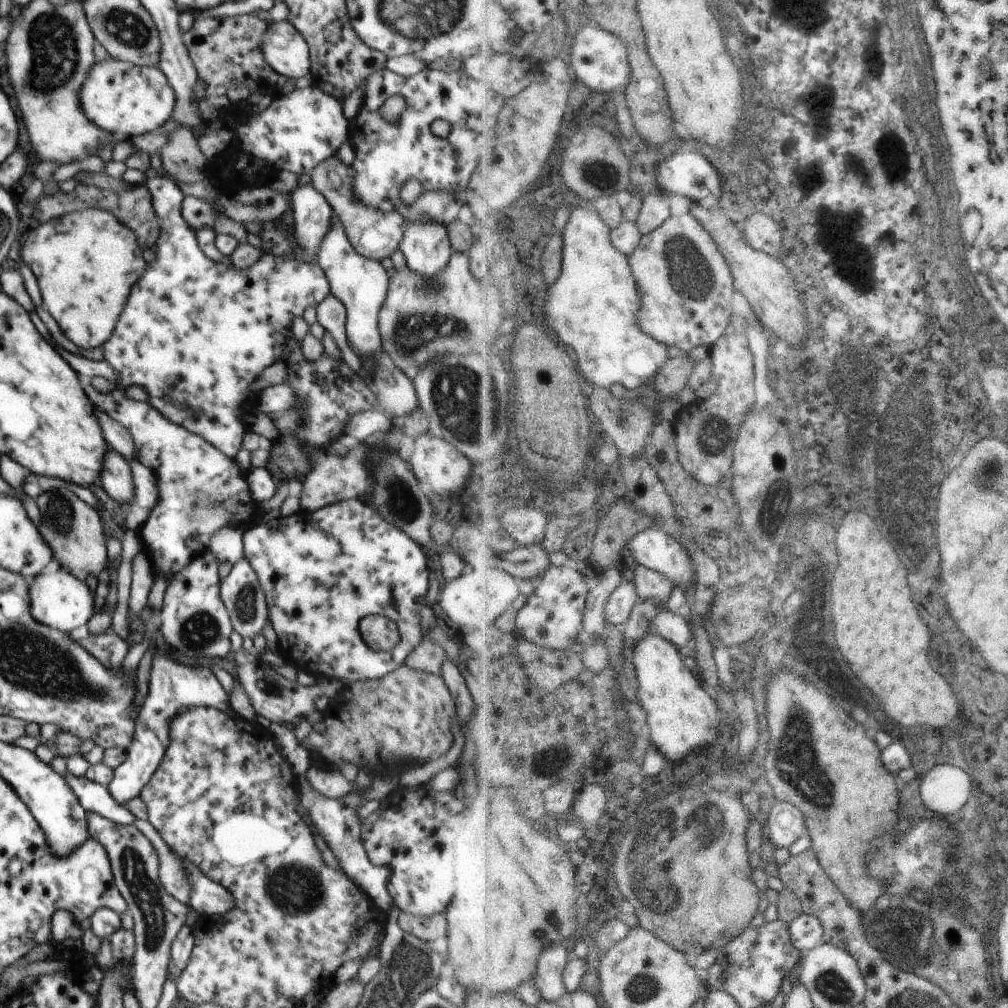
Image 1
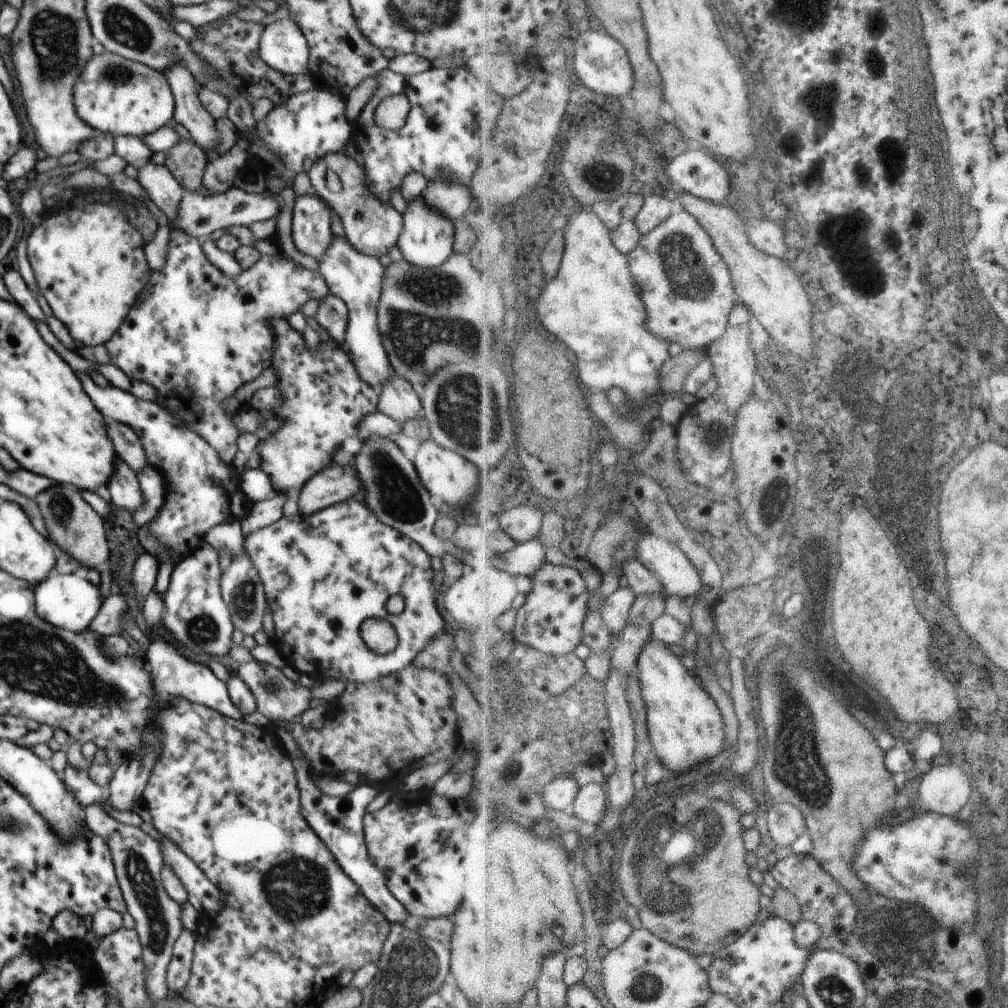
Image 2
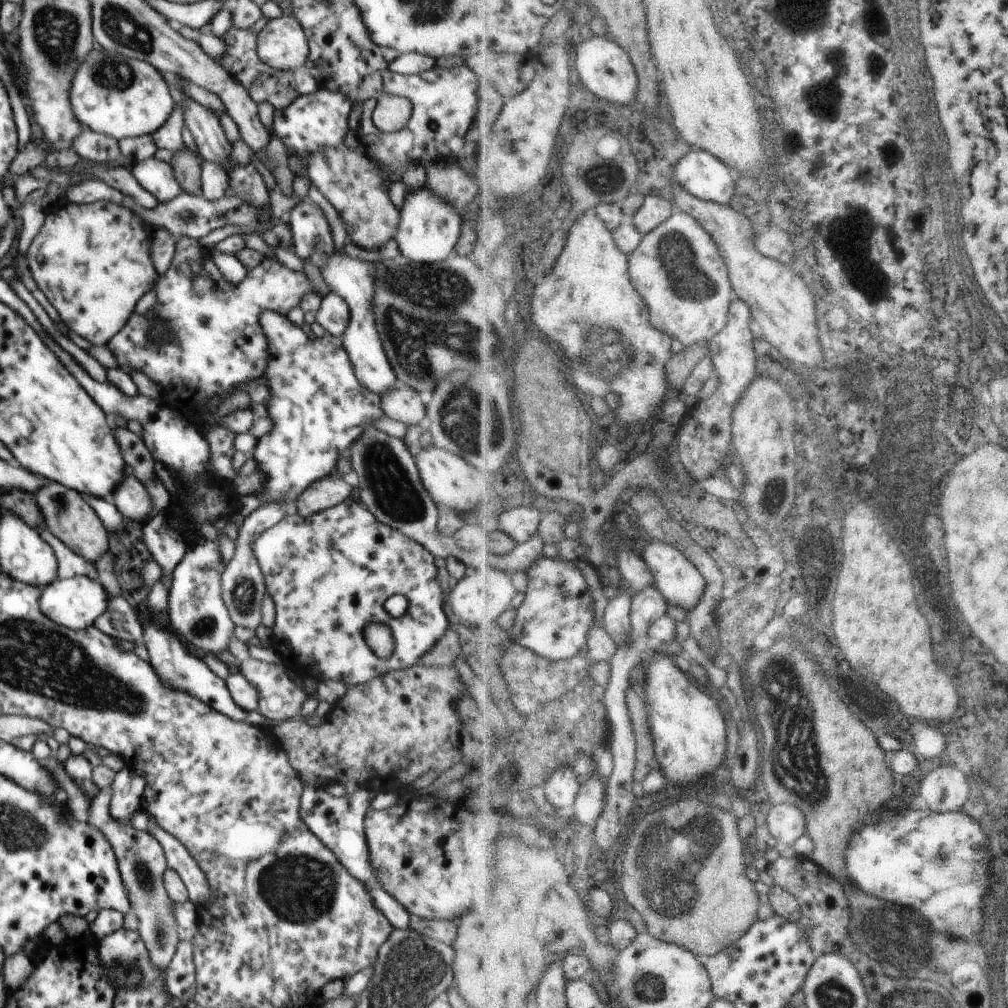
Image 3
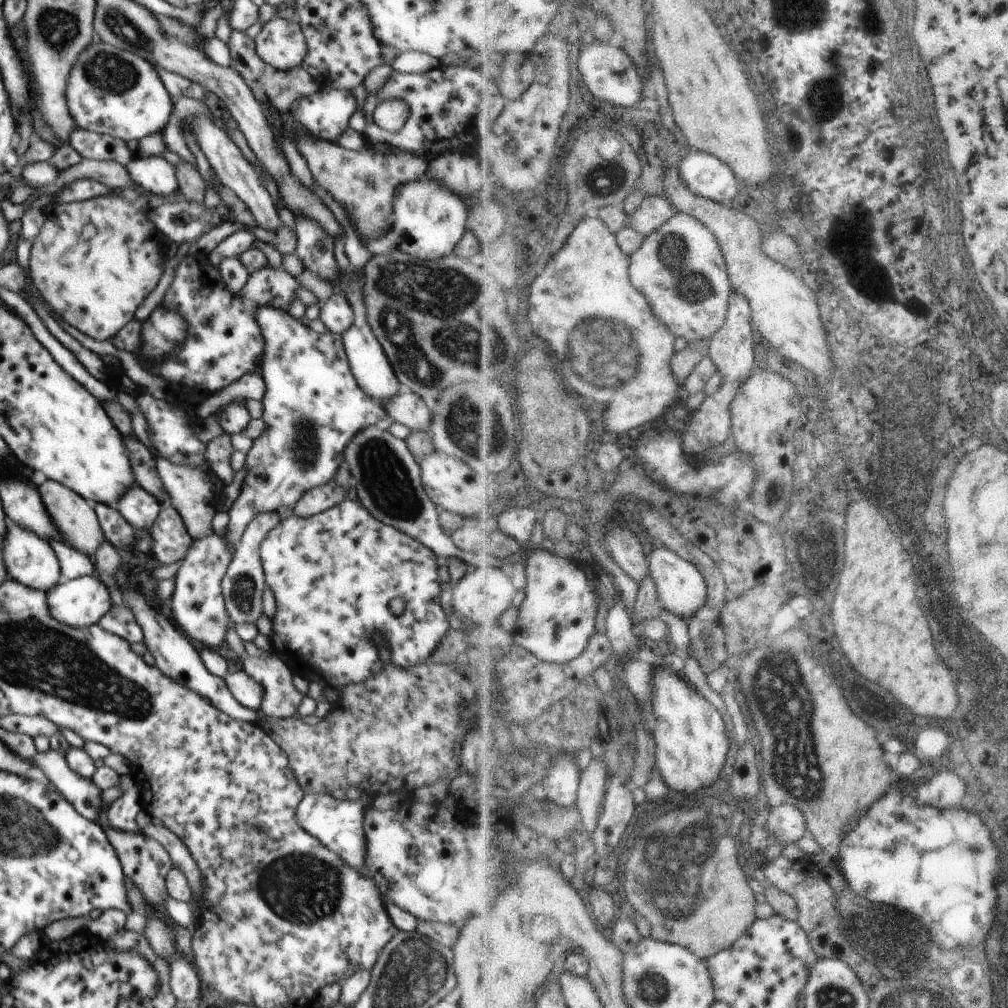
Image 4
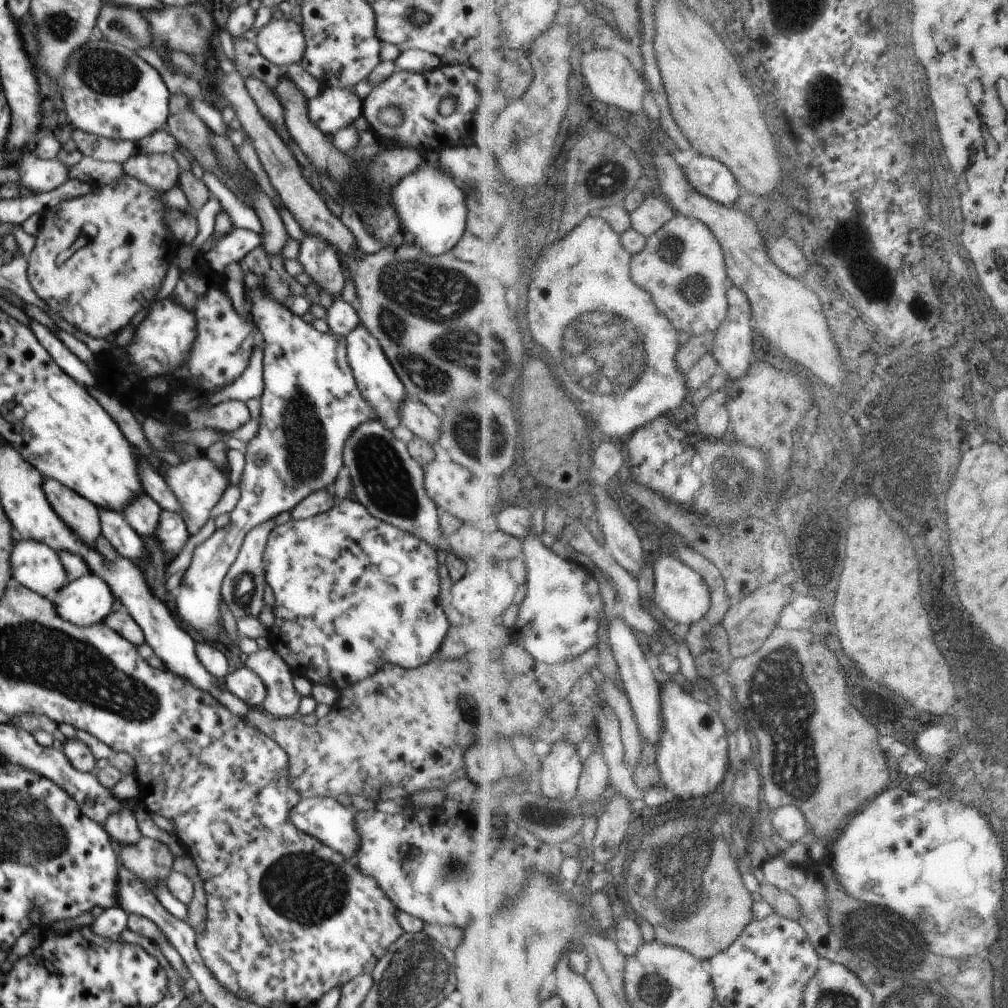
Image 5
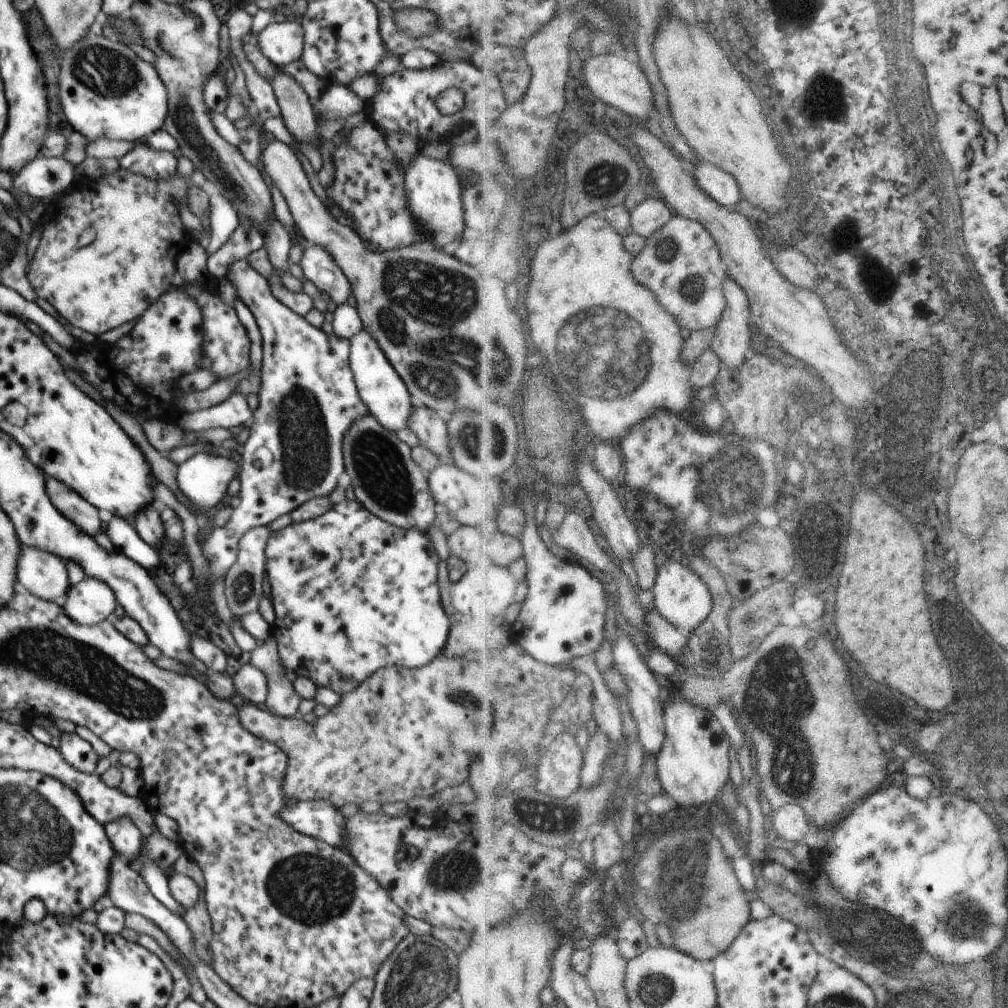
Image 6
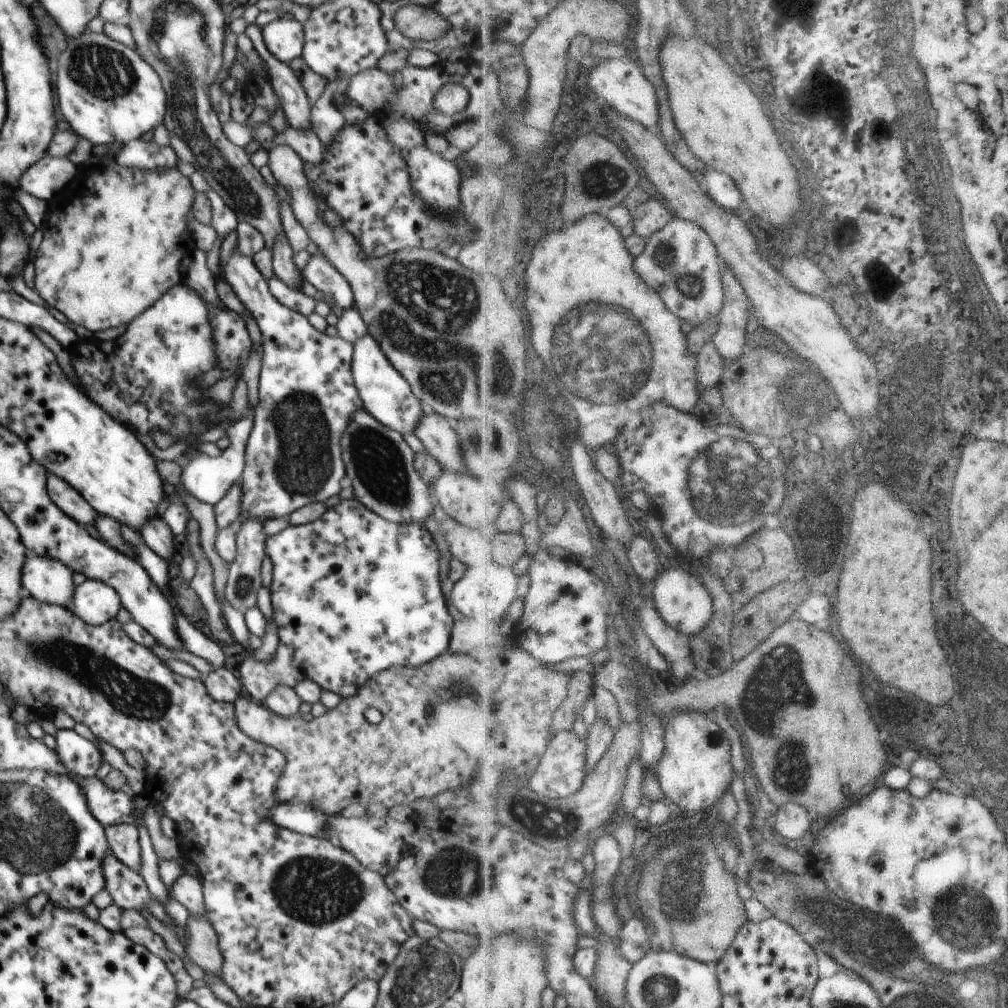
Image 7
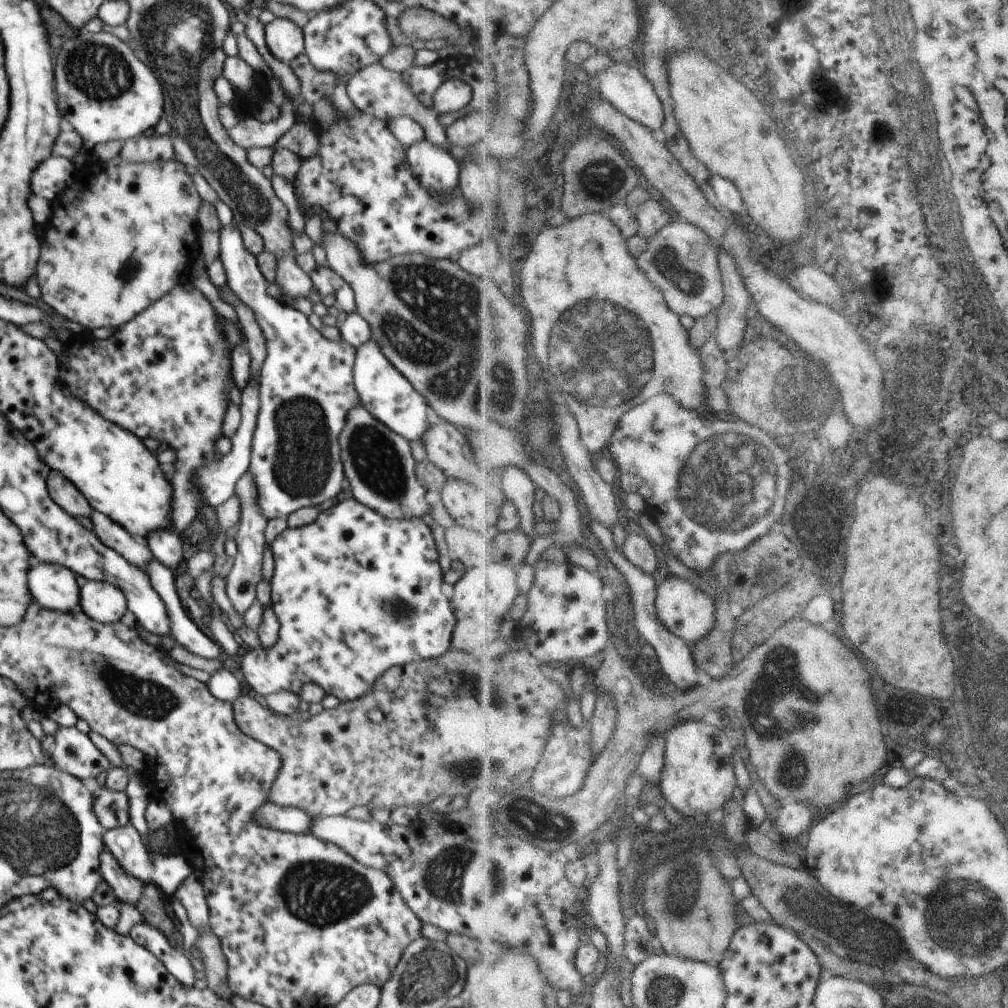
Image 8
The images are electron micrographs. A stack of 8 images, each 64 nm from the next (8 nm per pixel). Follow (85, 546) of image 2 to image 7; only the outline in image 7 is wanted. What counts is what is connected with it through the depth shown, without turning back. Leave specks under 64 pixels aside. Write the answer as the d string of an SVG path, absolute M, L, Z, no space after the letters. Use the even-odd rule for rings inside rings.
M50 473L47 476L47 494L61 512L93 532L100 515L71 485Z

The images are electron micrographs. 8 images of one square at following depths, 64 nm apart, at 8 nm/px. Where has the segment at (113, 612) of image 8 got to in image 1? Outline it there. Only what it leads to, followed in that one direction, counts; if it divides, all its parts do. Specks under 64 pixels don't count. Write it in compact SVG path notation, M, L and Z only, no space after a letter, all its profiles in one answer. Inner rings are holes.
M51 559L51 563L40 572L40 576L36 580L32 580L28 594L30 594L32 618L54 630L70 633L72 630L88 624L90 618L94 616L95 593L88 588L83 578L63 569L54 559Z

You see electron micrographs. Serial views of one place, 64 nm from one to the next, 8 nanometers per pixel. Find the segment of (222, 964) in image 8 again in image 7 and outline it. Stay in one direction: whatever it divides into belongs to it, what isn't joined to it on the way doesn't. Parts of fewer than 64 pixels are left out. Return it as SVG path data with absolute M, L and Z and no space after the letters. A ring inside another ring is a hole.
M189 915L188 932L190 938L185 951L189 958L206 974L218 975L223 959L218 949L218 938L206 916Z

